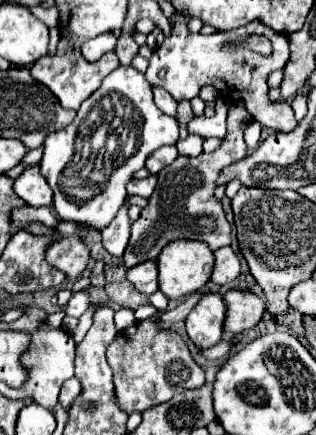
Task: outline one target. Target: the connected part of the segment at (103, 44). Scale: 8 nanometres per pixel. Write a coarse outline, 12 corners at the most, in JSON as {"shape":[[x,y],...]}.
{"shape":[[113,34],[85,42],[81,52],[89,62],[115,50]]}

